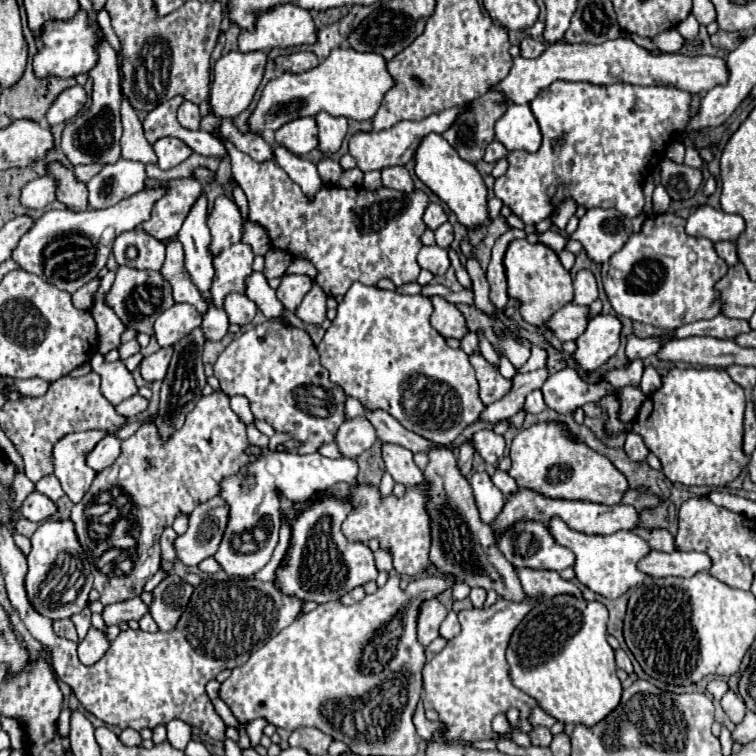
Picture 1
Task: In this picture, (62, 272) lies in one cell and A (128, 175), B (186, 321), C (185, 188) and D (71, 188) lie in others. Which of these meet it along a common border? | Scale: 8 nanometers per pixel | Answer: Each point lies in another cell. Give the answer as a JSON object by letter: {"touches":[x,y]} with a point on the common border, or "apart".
{"A":{"touches":[117,202]},"B":"apart","C":{"touches":[154,201]},"D":{"touches":[76,209]}}

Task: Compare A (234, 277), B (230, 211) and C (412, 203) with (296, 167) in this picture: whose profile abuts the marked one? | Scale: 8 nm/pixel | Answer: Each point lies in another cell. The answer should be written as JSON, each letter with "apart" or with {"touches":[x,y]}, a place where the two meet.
{"A":"apart","B":"apart","C":{"touches":[297,183]}}

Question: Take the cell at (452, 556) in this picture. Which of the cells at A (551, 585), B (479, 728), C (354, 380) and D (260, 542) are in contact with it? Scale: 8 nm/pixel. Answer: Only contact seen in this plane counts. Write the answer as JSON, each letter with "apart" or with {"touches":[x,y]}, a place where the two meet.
{"A":{"touches":[519,580]},"B":{"touches":[512,599]},"C":{"touches":[443,445]},"D":"apart"}

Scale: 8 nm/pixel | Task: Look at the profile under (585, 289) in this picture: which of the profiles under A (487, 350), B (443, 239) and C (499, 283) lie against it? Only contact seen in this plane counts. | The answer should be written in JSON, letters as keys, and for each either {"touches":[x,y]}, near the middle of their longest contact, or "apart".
{"A":"apart","B":"apart","C":"apart"}

